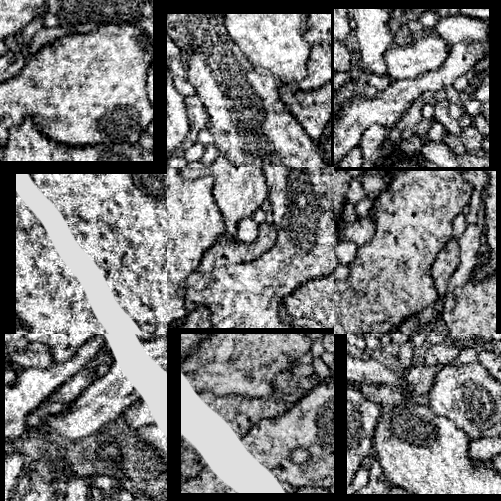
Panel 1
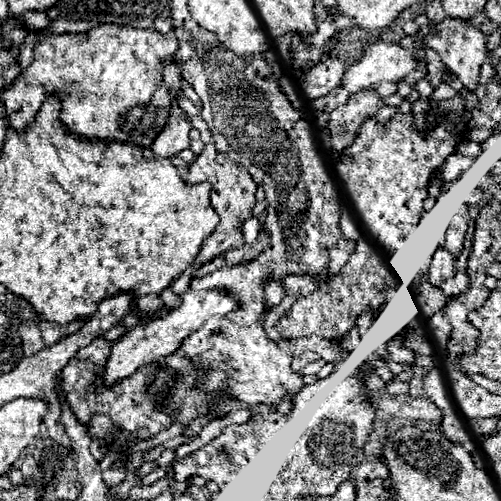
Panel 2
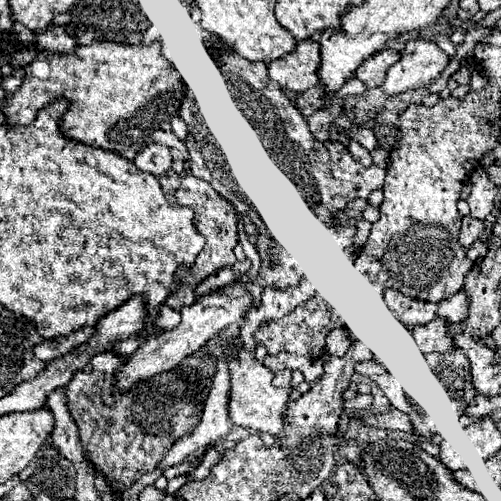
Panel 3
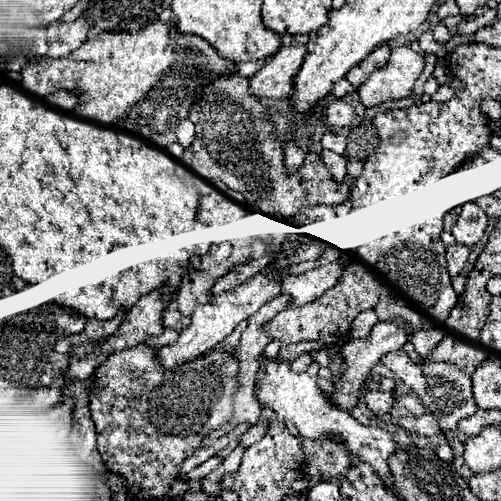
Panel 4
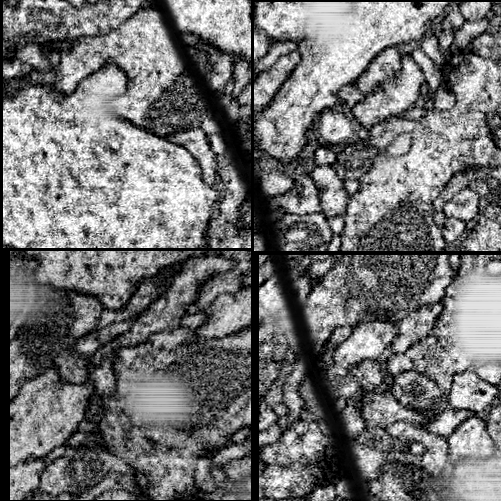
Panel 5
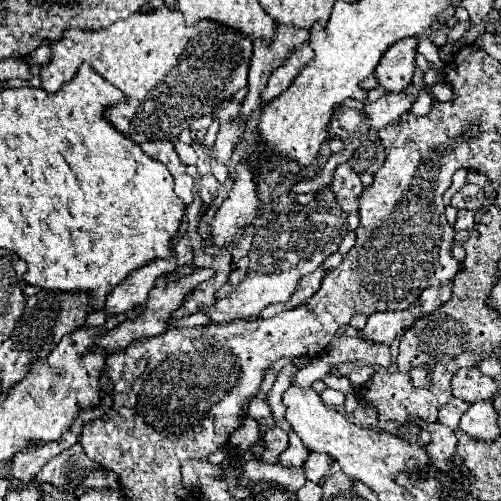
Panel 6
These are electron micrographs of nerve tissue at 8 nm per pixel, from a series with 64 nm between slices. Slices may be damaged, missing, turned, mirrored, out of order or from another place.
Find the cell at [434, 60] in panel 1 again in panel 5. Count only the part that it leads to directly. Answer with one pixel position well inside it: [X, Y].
[398, 94]

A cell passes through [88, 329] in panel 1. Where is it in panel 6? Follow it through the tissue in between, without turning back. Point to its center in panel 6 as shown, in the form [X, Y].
[43, 175]

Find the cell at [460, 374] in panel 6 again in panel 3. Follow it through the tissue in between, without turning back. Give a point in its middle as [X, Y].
[490, 376]

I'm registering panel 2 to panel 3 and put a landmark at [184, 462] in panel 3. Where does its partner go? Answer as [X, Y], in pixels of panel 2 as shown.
[195, 430]

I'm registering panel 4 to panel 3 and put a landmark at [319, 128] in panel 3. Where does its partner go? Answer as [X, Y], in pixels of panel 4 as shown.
[295, 134]

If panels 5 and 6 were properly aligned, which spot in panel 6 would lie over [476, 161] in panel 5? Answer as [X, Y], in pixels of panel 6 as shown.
[482, 156]

